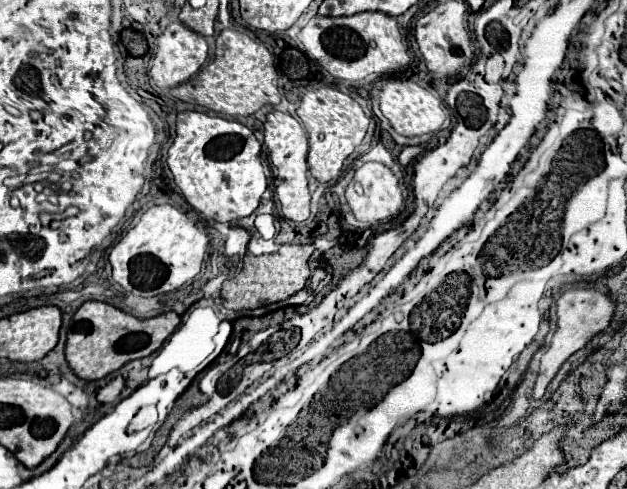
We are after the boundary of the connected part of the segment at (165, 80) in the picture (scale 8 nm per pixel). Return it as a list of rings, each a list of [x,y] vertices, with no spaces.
[[[176,21],[176,23],[170,23],[164,33],[158,37],[158,43],[156,43],[156,53],[152,57],[152,63],[150,63],[150,79],[154,85],[158,87],[176,87],[184,81],[188,81],[192,75],[196,75],[200,71],[200,67],[206,63],[208,59],[208,43],[202,35],[198,35],[196,31],[188,29],[184,23]]]

